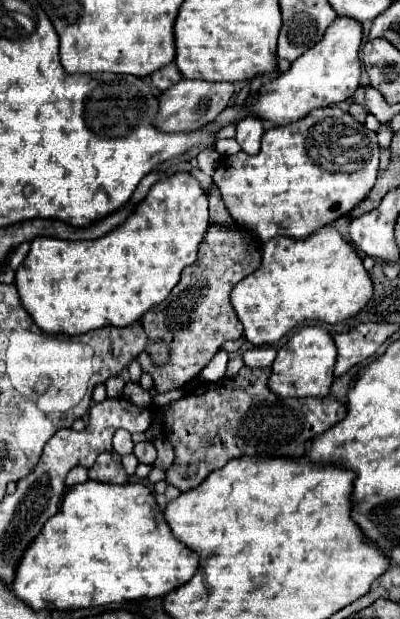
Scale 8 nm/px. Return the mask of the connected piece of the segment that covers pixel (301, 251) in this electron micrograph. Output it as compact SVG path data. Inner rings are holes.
M323 227L301 241L289 237L267 241L261 249L261 267L231 291L231 303L245 327L247 341L253 345L273 345L299 323L339 323L355 317L371 295L371 277L361 257L337 229Z

